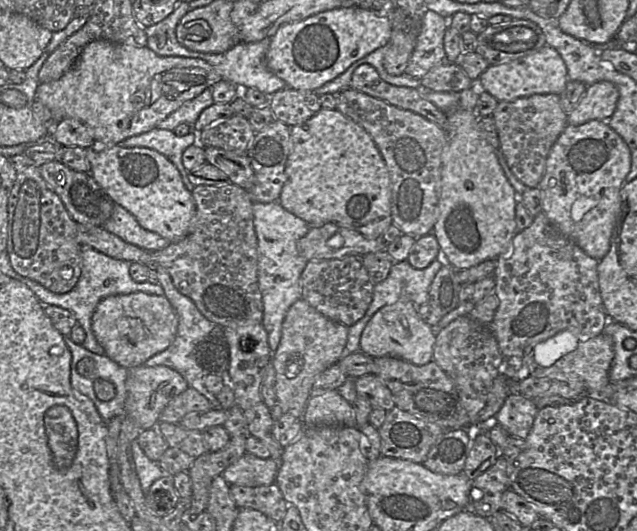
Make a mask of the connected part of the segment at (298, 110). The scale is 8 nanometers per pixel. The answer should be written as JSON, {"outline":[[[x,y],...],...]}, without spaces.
{"outline":[[[289,87],[274,92],[269,107],[275,119],[289,127],[304,123],[322,108],[319,95],[313,91]]]}

